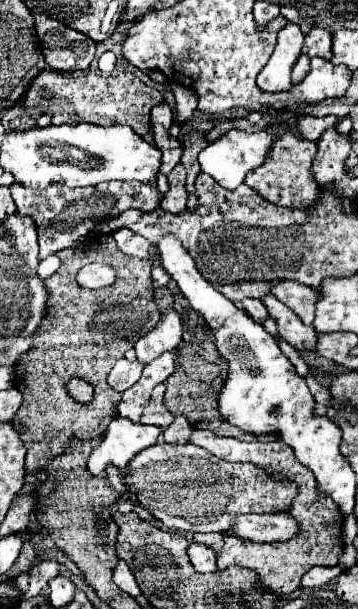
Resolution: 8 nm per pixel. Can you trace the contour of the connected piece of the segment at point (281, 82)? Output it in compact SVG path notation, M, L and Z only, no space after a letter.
M286 20L286 26L278 32L278 44L266 68L258 74L258 86L266 92L280 92L290 88L290 72L300 56L304 34L300 26Z

